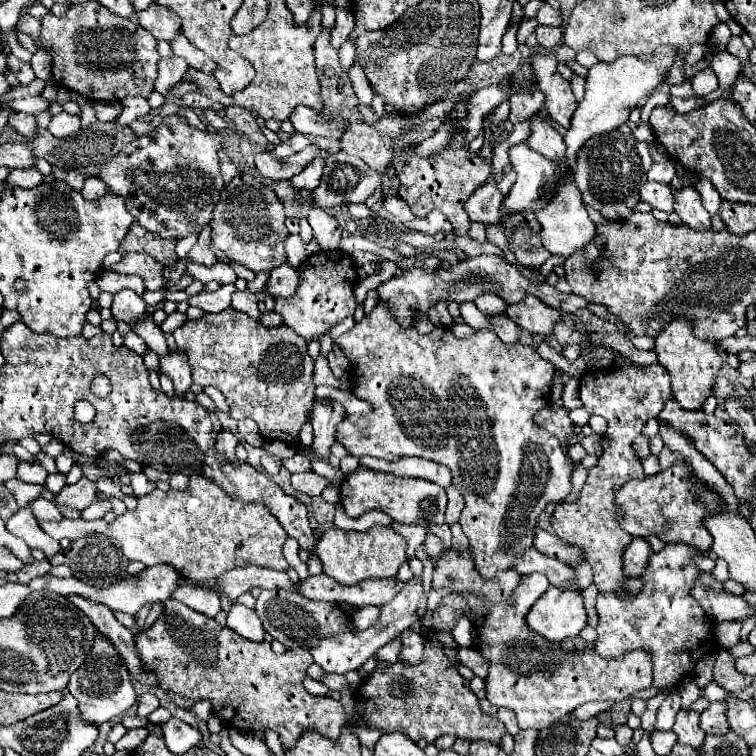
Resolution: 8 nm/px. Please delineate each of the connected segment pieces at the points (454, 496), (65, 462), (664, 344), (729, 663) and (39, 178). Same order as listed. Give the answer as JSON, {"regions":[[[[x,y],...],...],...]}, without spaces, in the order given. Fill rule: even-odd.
{"regions":[[[[449,485],[447,497],[449,497],[449,503],[447,503],[447,513],[445,513],[445,523],[451,525],[451,523],[459,521],[459,515],[461,515],[461,509],[465,503],[463,503],[463,497],[459,495],[459,491],[455,489],[455,485]]],[[[65,449],[65,451],[55,459],[55,463],[57,463],[57,471],[59,471],[59,473],[69,473],[69,469],[71,469],[71,465],[73,465],[71,451]]],[[[673,317],[663,325],[655,337],[655,353],[659,357],[659,365],[663,365],[671,375],[673,397],[679,401],[683,409],[699,409],[703,399],[711,395],[711,387],[715,383],[715,375],[721,369],[721,357],[717,353],[717,345],[713,341],[701,341],[693,335],[695,323],[689,317]]],[[[721,649],[717,653],[715,669],[713,669],[713,679],[727,691],[741,691],[751,683],[751,677],[745,677],[735,669],[735,661],[727,657],[727,649]]],[[[15,169],[9,173],[7,181],[11,185],[19,185],[19,187],[35,187],[43,183],[43,175],[37,169]]]]}

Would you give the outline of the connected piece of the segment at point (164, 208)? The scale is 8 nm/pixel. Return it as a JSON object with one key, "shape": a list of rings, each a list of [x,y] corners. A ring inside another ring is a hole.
{"shape":[[[169,115],[167,121],[156,128],[155,135],[143,135],[131,141],[123,157],[117,157],[99,169],[97,177],[111,187],[117,195],[123,195],[127,199],[129,213],[149,231],[157,231],[165,239],[181,239],[189,231],[199,233],[203,225],[211,221],[211,211],[215,203],[219,201],[219,193],[223,189],[223,179],[219,171],[219,157],[217,151],[221,149],[221,137],[211,131],[199,131],[187,123],[181,123],[177,115]]]}

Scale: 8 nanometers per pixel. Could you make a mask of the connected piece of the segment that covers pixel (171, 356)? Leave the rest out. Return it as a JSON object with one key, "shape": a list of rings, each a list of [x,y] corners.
{"shape":[[[171,351],[165,353],[163,357],[159,357],[159,373],[165,373],[173,383],[175,383],[175,391],[177,395],[183,395],[189,391],[191,381],[191,369],[187,365],[187,357],[183,357],[183,353]]]}

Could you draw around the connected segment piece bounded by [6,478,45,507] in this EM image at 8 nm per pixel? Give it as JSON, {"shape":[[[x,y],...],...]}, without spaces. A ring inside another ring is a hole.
{"shape":[[[17,478],[7,481],[6,487],[17,499],[19,507],[23,507],[25,503],[39,497],[39,493],[45,489],[45,487],[39,487],[39,485],[24,483]]]}

